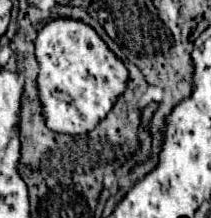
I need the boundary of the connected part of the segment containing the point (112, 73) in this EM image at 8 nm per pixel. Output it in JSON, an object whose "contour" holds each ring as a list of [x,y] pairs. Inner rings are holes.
{"contour":[[[54,19],[46,23],[36,33],[34,55],[40,65],[36,85],[42,117],[46,127],[54,133],[80,135],[92,131],[126,89],[128,69],[104,45],[98,33],[82,21]]]}

